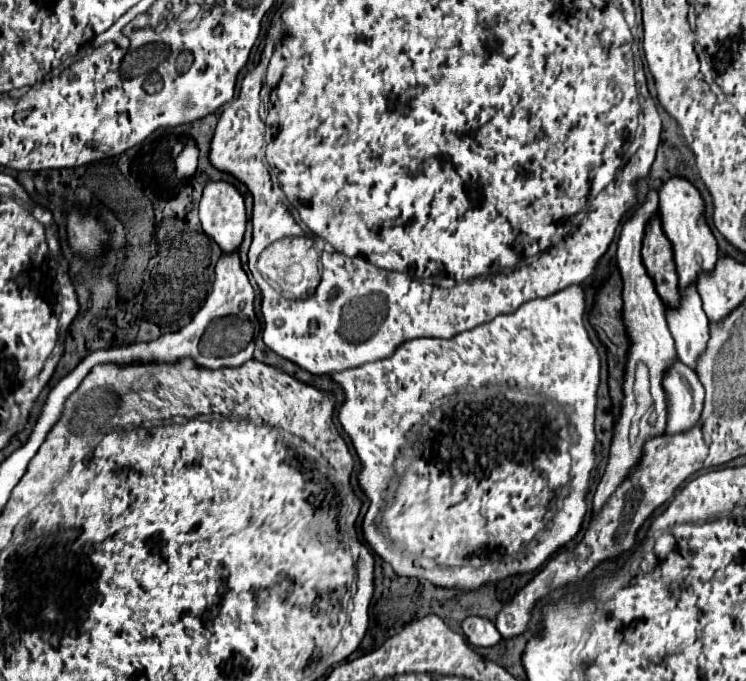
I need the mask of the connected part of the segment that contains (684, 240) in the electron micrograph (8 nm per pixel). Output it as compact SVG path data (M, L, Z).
M670 177L658 189L658 197L660 197L662 229L674 247L674 259L676 259L676 269L678 269L678 277L680 277L680 287L686 287L688 283L696 281L696 275L700 271L714 269L716 259L718 259L718 245L716 245L712 229L706 221L706 205L704 205L700 191L684 177Z

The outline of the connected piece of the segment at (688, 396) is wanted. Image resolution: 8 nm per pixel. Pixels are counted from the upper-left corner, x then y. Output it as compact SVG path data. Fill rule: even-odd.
M682 361L674 363L670 371L666 371L664 379L666 399L670 401L670 415L666 421L666 433L686 431L700 417L704 387L698 381L698 375L690 371Z

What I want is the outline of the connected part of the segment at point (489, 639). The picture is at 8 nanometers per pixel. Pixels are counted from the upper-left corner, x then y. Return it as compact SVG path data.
M466 617L462 621L462 631L474 647L492 647L502 639L494 623L484 617Z

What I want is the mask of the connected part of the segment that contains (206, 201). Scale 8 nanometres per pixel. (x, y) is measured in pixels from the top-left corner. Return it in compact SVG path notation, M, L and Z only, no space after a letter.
M210 181L200 199L200 223L224 253L238 249L246 227L240 191L232 183Z

